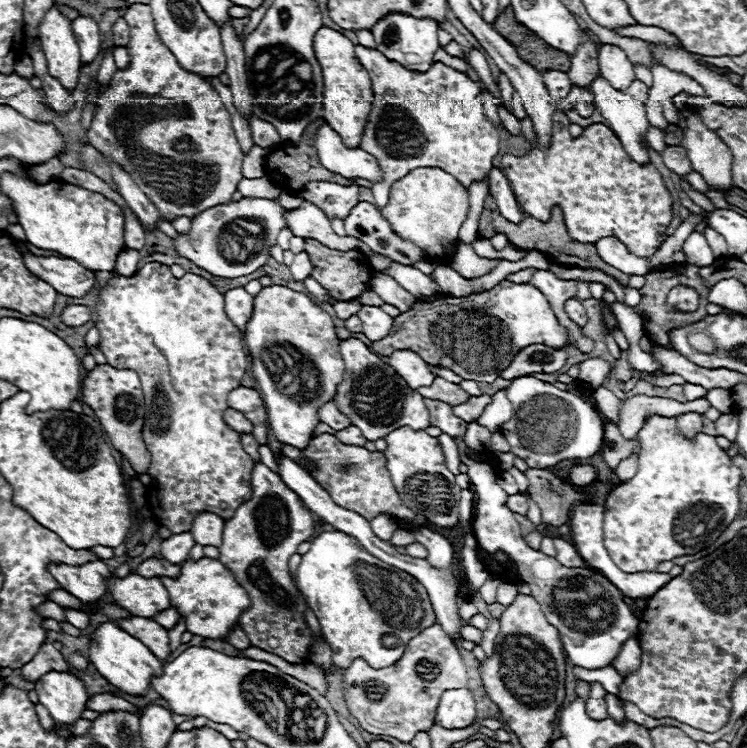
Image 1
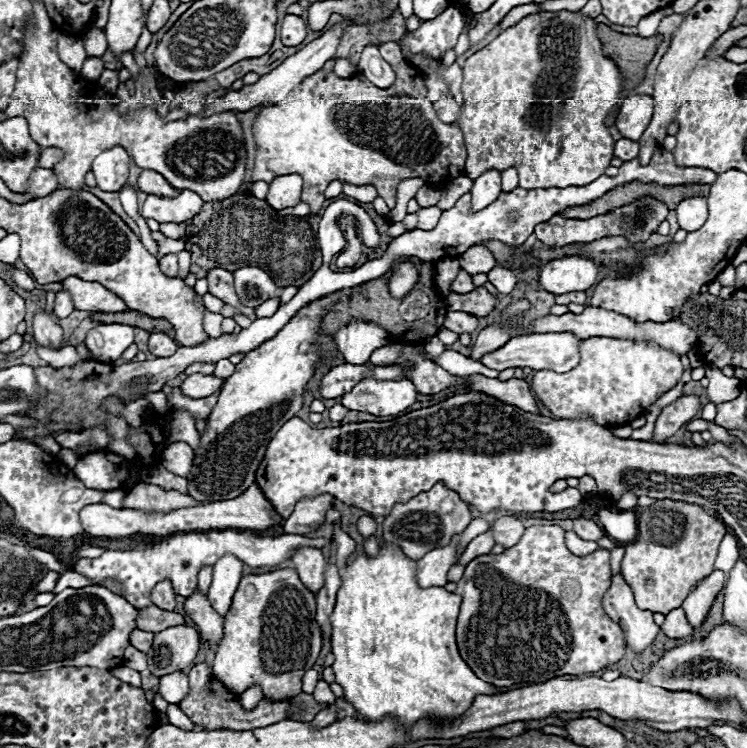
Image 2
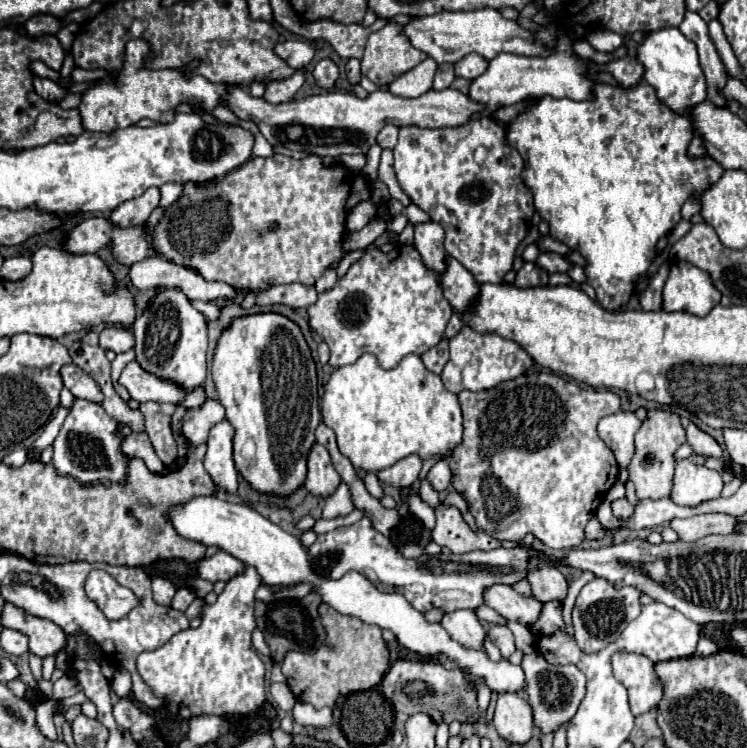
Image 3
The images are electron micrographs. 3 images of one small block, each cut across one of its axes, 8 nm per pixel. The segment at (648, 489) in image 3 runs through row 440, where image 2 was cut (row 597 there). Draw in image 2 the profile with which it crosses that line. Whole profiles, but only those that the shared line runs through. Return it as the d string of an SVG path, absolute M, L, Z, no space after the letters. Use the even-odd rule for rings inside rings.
M656 500L638 520L638 538L626 546L622 560L622 576L636 596L642 610L668 614L680 608L692 584L706 578L714 570L720 540L726 526L710 516L702 506L680 500Z

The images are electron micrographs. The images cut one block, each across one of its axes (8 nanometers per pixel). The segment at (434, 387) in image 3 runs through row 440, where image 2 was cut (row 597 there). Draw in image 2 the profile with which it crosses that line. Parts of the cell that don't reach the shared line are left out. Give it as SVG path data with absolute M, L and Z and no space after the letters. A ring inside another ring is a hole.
M396 544L380 548L380 556L356 556L342 572L342 586L338 590L336 608L330 614L332 624L332 654L336 662L332 670L336 682L344 690L344 698L358 710L360 716L380 722L386 716L396 716L402 728L410 730L418 720L430 718L446 722L460 718L480 694L498 694L498 688L480 680L462 660L454 628L460 610L460 596L444 588L420 588L416 584L416 562L402 554Z

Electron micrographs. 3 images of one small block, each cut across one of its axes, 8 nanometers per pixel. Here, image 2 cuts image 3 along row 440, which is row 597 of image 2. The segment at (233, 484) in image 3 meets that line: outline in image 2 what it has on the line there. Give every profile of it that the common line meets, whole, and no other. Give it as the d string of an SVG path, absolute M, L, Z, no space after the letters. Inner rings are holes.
M222 556L214 564L214 578L208 590L208 600L220 616L224 616L232 604L232 596L242 578L242 568L244 564L236 560L236 556Z

